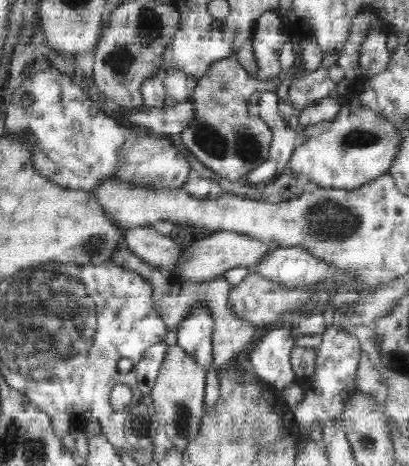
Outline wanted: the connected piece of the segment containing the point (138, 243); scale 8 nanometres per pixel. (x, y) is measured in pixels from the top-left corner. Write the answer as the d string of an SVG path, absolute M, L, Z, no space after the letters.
M153 226L126 229L123 244L149 265L167 272L174 272L178 268L178 262L182 260L182 254L186 250L186 243L175 243L170 235L159 234Z

